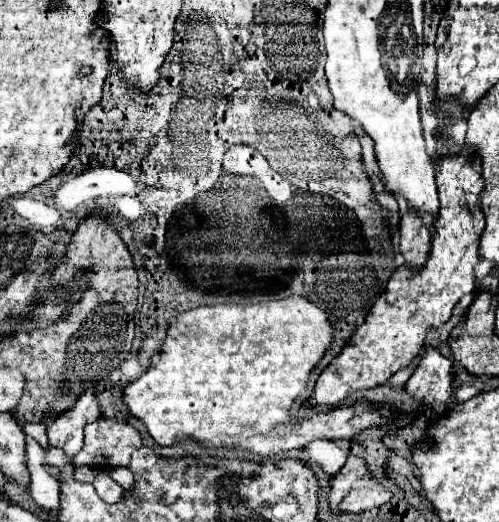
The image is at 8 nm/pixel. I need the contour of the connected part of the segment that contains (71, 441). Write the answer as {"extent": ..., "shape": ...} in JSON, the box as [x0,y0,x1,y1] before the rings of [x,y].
{"extent":[47,391,99,461],"shape":[[[85,391],[77,403],[47,425],[47,437],[53,447],[63,449],[65,457],[71,461],[83,447],[83,429],[99,417],[99,403],[95,391]]]}

